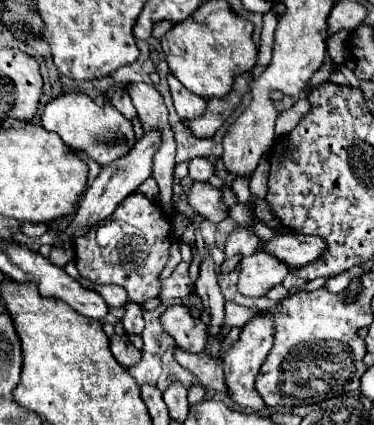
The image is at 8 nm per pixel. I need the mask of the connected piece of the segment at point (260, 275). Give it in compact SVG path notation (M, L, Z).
M255 251L251 257L241 259L241 277L239 291L249 297L265 295L273 285L281 283L289 273L289 267L267 251Z

